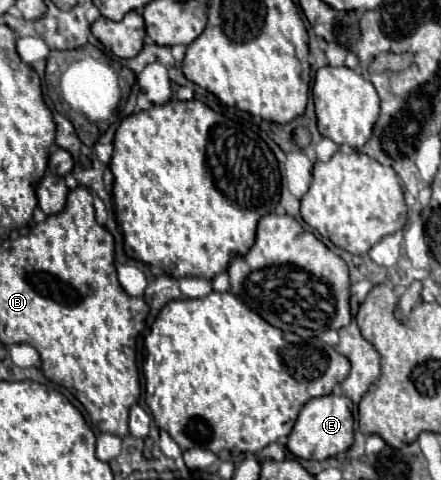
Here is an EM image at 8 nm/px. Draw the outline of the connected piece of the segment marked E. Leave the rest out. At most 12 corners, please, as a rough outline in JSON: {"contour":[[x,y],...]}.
{"contour":[[347,396],[309,400],[287,450],[325,460],[353,444]]}

